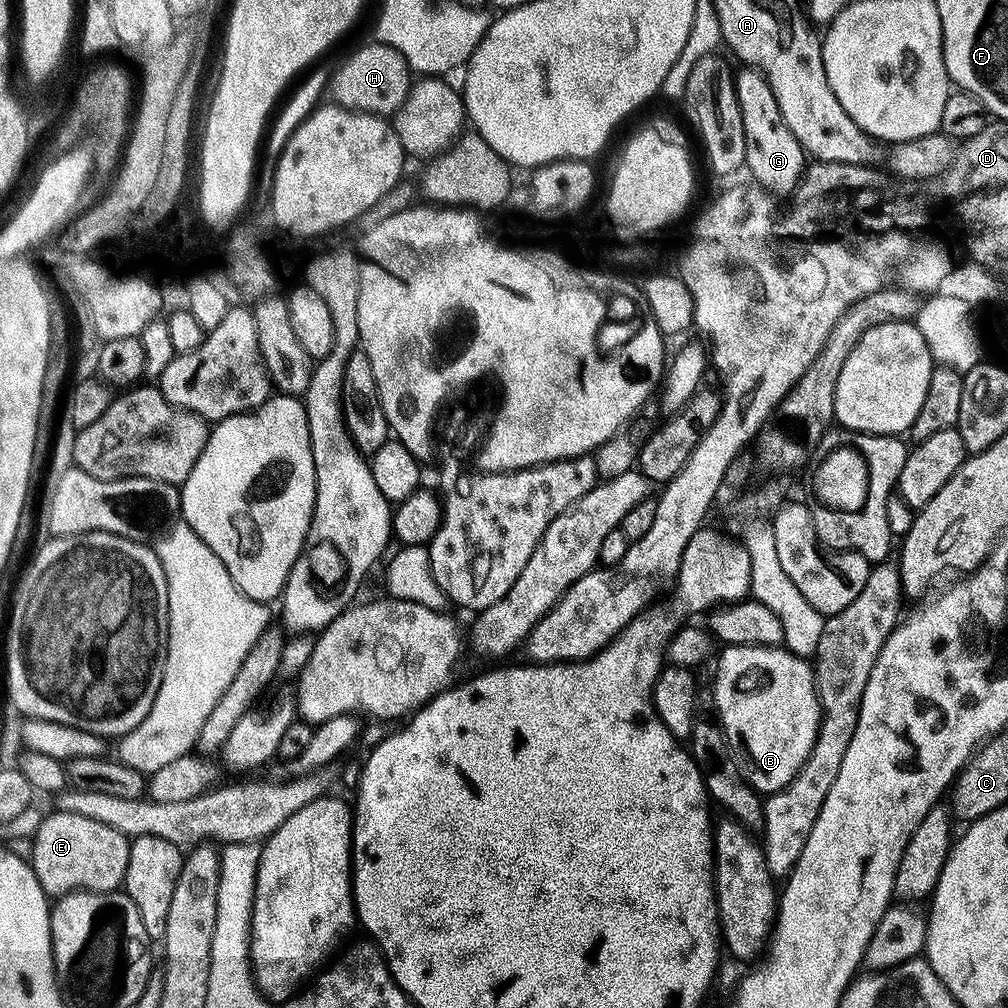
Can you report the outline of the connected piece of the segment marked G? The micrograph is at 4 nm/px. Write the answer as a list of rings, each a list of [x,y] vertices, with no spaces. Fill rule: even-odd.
[[[744,66],[735,73],[735,77],[743,134],[746,137],[746,172],[752,175],[749,177],[761,188],[767,189],[777,198],[785,198],[784,196],[799,189],[806,167],[805,150],[786,126],[777,99],[765,76],[755,68]]]

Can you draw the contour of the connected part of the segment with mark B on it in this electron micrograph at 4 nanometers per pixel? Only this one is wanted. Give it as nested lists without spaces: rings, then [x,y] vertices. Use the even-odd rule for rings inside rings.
[[[738,646],[723,649],[716,664],[716,712],[732,758],[750,787],[761,794],[782,790],[806,762],[820,729],[820,699],[816,693],[816,673],[803,656],[796,656],[784,646]]]

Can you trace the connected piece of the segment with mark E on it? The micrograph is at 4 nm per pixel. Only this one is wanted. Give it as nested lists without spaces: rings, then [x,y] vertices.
[[[49,811],[50,814],[36,828],[36,837],[32,840],[32,856],[30,863],[44,895],[49,898],[67,896],[70,892],[115,892],[124,883],[126,862],[130,858],[129,837],[118,830],[110,830],[110,826],[102,826],[102,822],[94,822],[94,818],[82,818],[82,814]]]

